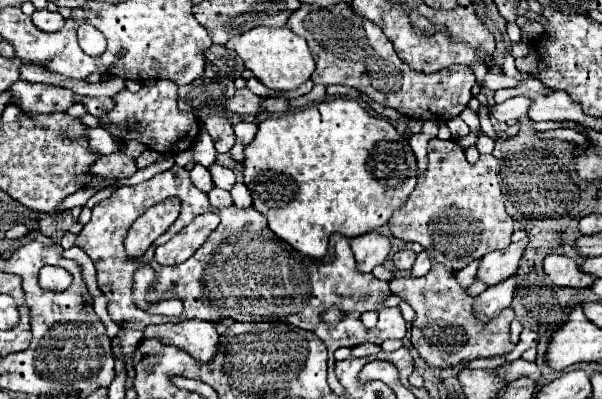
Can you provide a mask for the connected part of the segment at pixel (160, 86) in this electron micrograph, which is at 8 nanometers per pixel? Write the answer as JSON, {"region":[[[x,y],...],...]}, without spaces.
{"region":[[[160,79],[150,87],[144,85],[138,93],[122,89],[120,93],[114,95],[114,109],[108,115],[100,117],[100,127],[106,129],[120,145],[134,139],[152,151],[176,155],[180,151],[190,149],[192,141],[200,133],[198,117],[194,113],[182,113],[176,101],[178,101],[178,85],[168,79]]]}

